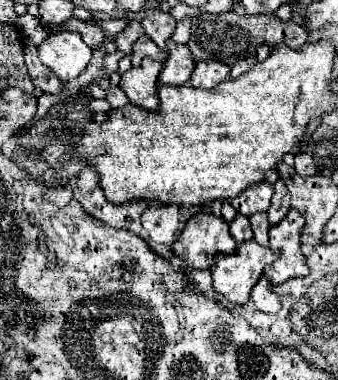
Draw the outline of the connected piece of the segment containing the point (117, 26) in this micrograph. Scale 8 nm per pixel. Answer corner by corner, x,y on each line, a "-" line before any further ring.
124,16
106,21
100,21
94,18
90,22
96,23
96,25
100,25
100,27
102,27
105,32
117,34
127,27
129,21
130,19

